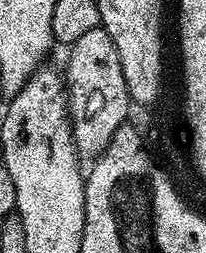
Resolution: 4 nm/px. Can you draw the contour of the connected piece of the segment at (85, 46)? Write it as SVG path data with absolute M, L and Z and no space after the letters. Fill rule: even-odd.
M102 28L85 32L81 40L70 47L65 69L67 109L71 116L71 130L75 134L75 148L80 155L98 156L111 143L111 138L127 121L127 109L133 106L121 73L121 56L117 56L109 32Z

